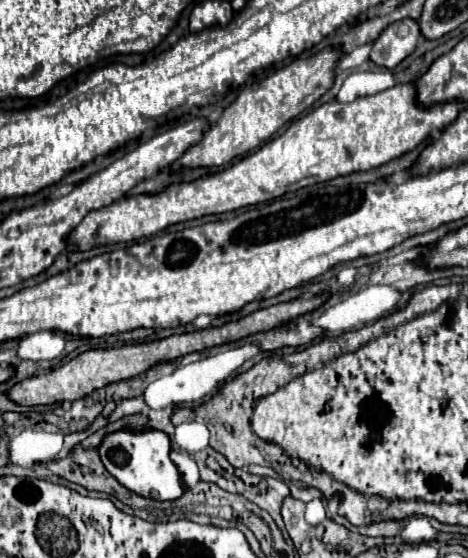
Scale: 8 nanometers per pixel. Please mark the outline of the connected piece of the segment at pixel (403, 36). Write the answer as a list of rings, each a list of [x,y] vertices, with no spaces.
[[[400,20],[390,24],[378,40],[372,44],[370,60],[382,68],[396,68],[406,56],[414,52],[414,46],[420,38],[420,28],[416,20]]]

